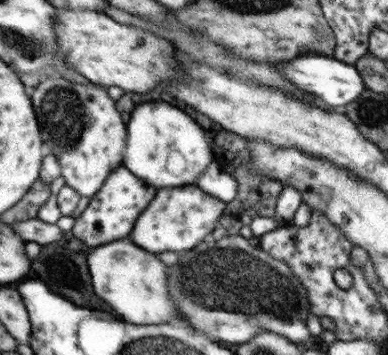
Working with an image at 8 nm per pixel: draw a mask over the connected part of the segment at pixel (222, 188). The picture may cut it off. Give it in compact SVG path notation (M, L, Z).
M211 161L203 174L197 178L197 184L211 196L217 197L225 204L235 201L239 185L236 178L225 174L218 161Z

